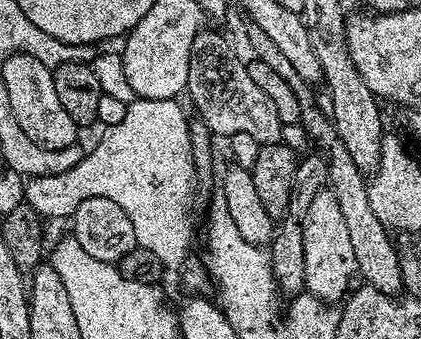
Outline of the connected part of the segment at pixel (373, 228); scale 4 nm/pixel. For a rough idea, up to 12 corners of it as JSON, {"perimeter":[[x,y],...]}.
{"perimeter":[[250,23],[250,53],[291,86],[327,186],[350,232],[360,279],[404,287],[401,262],[371,207],[366,177],[343,146],[314,85]]}

